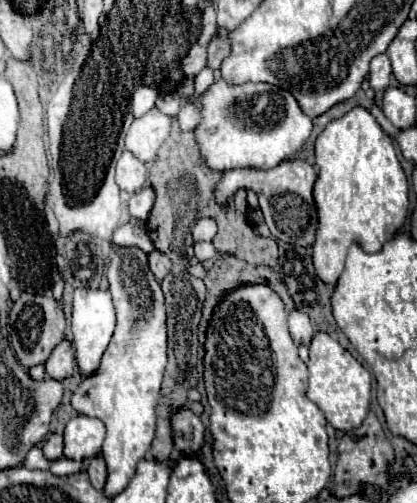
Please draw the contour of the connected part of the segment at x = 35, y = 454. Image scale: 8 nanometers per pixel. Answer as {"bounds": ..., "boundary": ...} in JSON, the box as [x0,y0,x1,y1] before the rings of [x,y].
{"bounds":[23,447,51,471],"boundary":[[[33,447],[33,449],[29,451],[29,455],[27,455],[27,459],[25,459],[23,465],[25,465],[27,469],[41,469],[41,471],[47,471],[47,469],[51,467],[51,461],[45,459],[41,447]]]}

